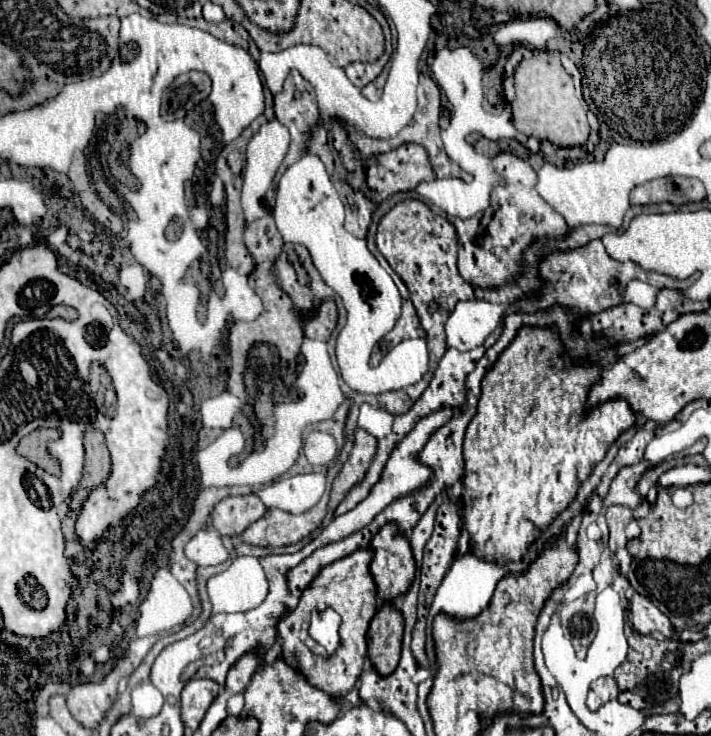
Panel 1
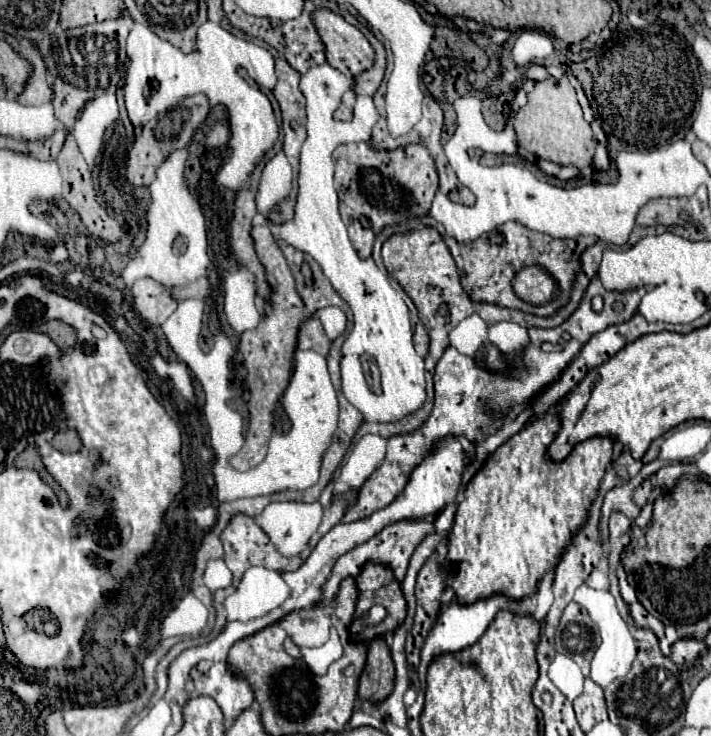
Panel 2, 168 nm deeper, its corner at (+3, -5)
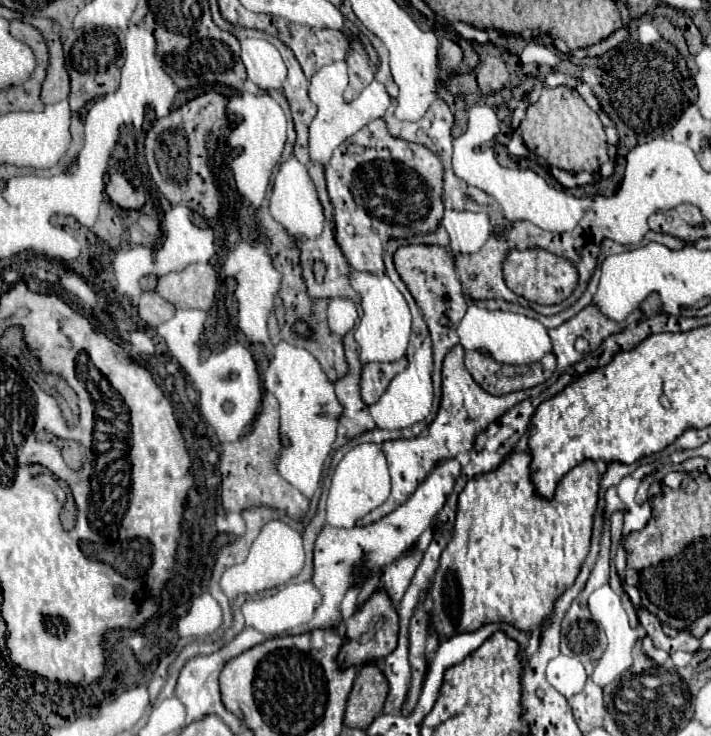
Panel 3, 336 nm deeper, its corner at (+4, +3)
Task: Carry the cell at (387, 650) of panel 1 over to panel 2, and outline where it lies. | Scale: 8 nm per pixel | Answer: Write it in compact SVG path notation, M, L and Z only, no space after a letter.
M377 637L369 643L367 665L363 669L359 681L359 697L371 703L383 701L393 691L395 665L391 659L391 651L383 637Z

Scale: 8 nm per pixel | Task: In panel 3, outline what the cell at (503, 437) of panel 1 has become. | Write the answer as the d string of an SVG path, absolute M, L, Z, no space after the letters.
M516 453L510 455L502 461L502 465L492 471L492 473L484 473L478 475L474 479L468 481L468 485L464 487L464 491L460 493L458 499L458 513L456 513L456 523L452 529L452 541L448 543L448 547L442 553L440 559L440 567L436 571L436 577L432 581L432 589L430 589L430 597L432 597L432 609L430 609L430 621L436 627L436 637L438 639L448 639L454 637L462 631L476 631L478 627L486 625L486 623L508 623L520 631L532 633L532 631L542 631L544 625L550 623L550 617L554 613L554 603L558 599L558 595L562 595L562 591L566 591L566 587L570 587L574 583L574 579L578 577L578 571L582 569L582 563L590 551L590 533L592 533L592 519L596 513L596 503L598 503L598 483L600 483L600 475L596 469L594 461L584 461L578 467L574 467L556 487L556 495L554 499L542 499L536 491L534 485L530 481L530 453Z

